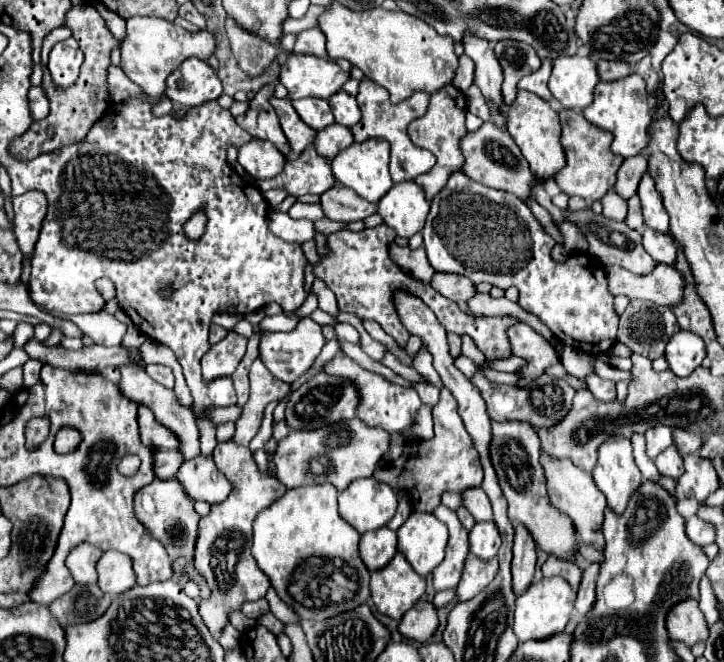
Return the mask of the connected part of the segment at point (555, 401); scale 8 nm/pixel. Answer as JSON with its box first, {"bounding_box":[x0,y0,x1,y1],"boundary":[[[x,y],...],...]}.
{"bounding_box":[471,370,575,428],"boundary":[[[479,370],[475,372],[471,382],[481,390],[481,396],[483,396],[485,404],[487,404],[487,414],[495,422],[523,420],[523,422],[531,422],[533,426],[549,428],[549,426],[557,424],[565,416],[565,412],[569,412],[571,400],[575,396],[575,388],[571,388],[563,378],[553,378],[553,376],[547,376],[547,374],[543,374],[529,388],[523,388],[523,390],[507,386],[507,384],[489,382],[483,376],[483,372],[479,372]]]}

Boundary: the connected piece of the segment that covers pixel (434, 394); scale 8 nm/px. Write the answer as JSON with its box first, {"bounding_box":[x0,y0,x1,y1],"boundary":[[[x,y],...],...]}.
{"bounding_box":[415,384,439,406],"boundary":[[[415,384],[415,390],[417,390],[417,394],[419,394],[423,404],[427,404],[427,406],[435,406],[437,404],[439,388],[435,388],[431,384]]]}

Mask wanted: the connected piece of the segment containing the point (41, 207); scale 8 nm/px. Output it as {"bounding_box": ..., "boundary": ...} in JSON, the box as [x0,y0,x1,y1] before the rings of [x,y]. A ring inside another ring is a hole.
{"bounding_box":[13,192,47,258],"boundary":[[[27,192],[13,198],[13,232],[17,238],[17,246],[25,258],[33,258],[35,242],[41,230],[41,222],[47,212],[47,198],[43,192]]]}

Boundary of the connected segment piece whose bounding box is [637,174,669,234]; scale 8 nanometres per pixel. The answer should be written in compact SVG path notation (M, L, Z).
M649 174L643 176L637 194L641 198L645 224L649 228L653 228L655 232L669 234L669 214L667 214L667 210L663 206L663 200L661 200L659 192L655 190L655 182L653 182L653 178Z

